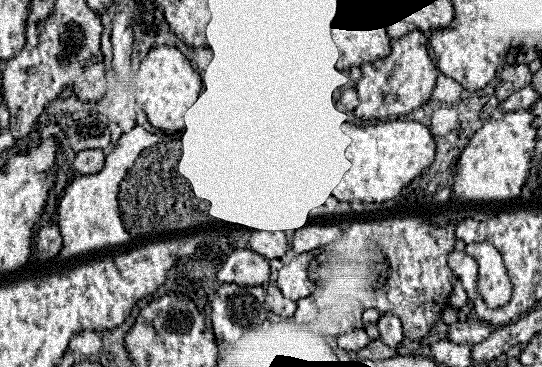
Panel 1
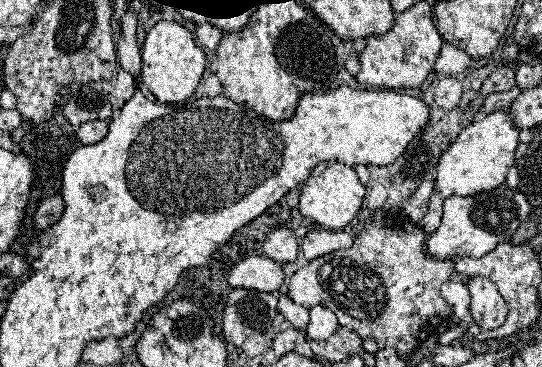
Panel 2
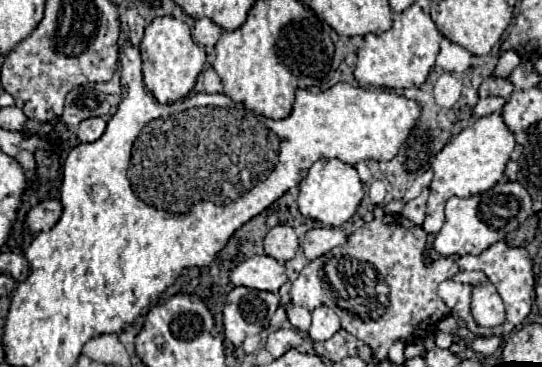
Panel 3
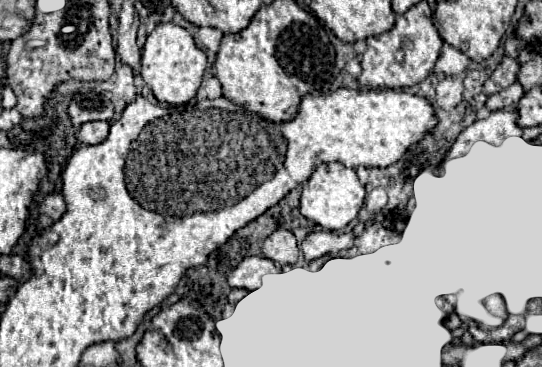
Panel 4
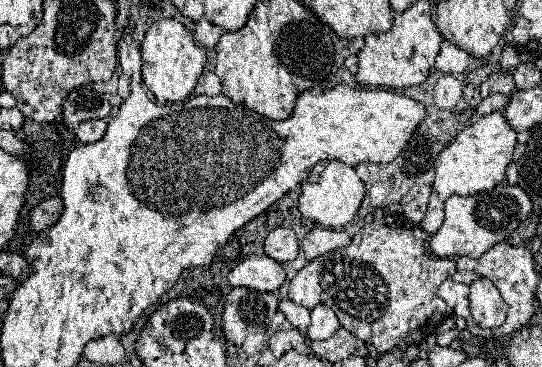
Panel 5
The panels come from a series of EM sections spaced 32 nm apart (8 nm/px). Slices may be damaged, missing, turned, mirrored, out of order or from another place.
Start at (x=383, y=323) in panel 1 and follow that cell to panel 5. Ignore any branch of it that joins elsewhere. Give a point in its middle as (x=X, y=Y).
(x=388, y=366)

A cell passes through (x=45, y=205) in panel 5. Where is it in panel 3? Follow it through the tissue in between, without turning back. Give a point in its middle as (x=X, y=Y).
(x=47, y=213)

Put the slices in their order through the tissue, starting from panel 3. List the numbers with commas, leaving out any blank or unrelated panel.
3, 5, 2, 4, 1

